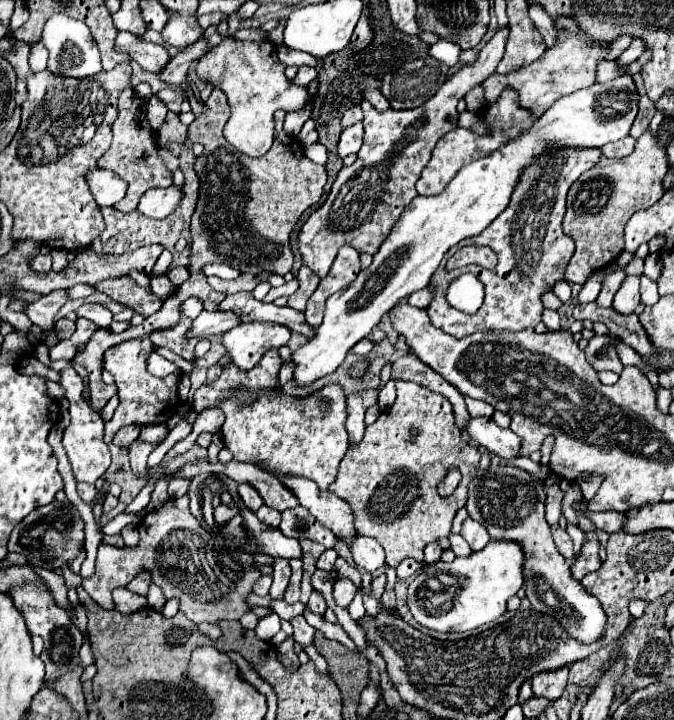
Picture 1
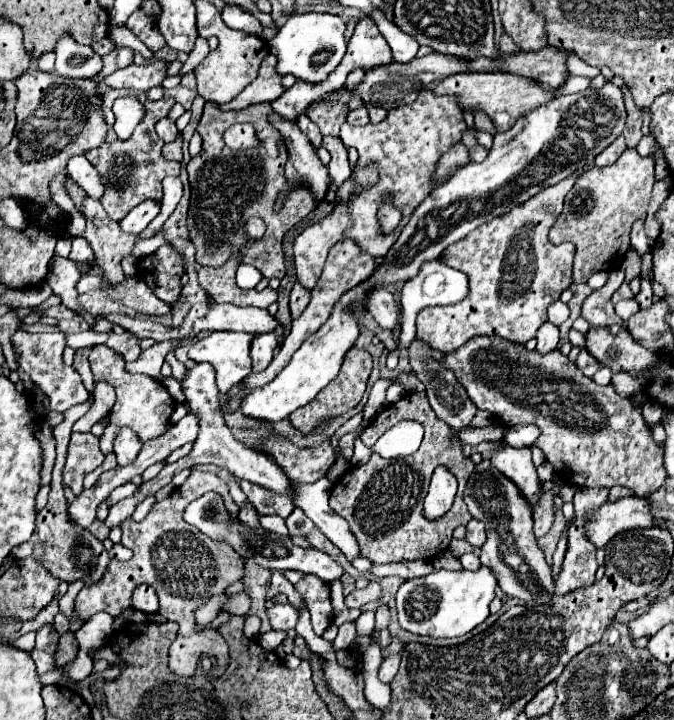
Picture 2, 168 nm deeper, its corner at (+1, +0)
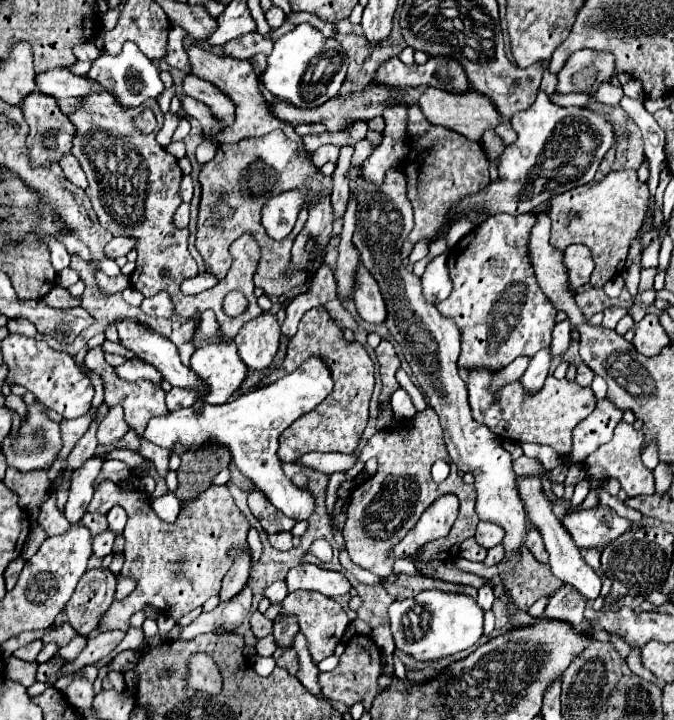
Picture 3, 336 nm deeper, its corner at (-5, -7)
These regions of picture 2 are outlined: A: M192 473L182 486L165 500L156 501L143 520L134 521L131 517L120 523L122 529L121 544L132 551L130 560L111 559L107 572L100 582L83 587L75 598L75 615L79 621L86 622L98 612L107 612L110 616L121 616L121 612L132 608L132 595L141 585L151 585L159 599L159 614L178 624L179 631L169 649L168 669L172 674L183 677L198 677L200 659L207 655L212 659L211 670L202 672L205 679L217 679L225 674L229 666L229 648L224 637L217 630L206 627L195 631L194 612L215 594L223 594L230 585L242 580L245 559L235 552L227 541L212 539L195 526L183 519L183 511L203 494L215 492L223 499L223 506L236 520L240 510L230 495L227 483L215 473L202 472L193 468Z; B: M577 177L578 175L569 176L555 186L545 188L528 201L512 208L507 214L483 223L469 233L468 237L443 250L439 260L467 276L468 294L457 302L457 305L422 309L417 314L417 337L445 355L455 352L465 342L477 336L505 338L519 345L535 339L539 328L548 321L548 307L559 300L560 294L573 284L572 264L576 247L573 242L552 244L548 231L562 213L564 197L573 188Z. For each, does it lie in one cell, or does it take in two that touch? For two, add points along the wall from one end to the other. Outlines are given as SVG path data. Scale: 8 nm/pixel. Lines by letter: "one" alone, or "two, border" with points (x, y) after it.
A: one
B: one

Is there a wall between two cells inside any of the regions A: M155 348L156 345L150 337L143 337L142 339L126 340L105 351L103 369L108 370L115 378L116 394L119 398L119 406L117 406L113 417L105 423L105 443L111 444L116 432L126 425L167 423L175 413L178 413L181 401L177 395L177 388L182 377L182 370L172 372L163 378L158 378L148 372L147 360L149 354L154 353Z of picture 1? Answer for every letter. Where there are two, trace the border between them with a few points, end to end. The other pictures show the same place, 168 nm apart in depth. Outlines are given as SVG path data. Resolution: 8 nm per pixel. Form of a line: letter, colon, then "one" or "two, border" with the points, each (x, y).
A: one

